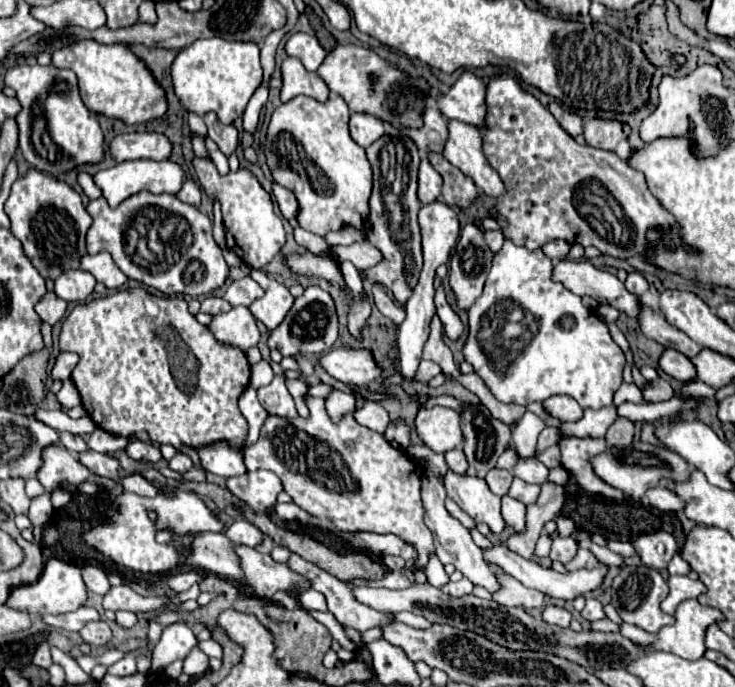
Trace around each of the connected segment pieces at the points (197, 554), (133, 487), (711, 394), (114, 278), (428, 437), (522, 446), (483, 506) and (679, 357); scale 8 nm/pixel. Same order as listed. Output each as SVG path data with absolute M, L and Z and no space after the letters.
M205 533L193 539L193 553L185 559L191 567L199 567L235 581L243 579L241 561L235 545L223 533Z
M127 473L123 475L123 489L133 491L137 495L157 495L157 487L151 485L149 479L145 479L141 473Z
M697 381L697 383L685 383L683 393L685 393L685 395L699 395L699 397L715 399L715 393L717 393L717 391L715 391L713 387L709 387L709 385L705 385L705 383Z
M101 251L101 253L95 253L95 255L89 255L89 253L83 255L79 267L83 271L89 271L107 289L117 289L117 287L121 287L127 281L127 277L113 263L113 259L111 259L111 255L107 251Z
M451 407L419 409L415 427L425 445L435 453L447 453L463 445L459 415Z
M525 413L519 421L511 423L513 431L513 445L517 447L519 455L533 455L533 447L537 445L539 433L545 429L543 419L539 419L535 413Z
M449 469L443 477L443 485L447 495L477 523L487 523L493 533L501 533L505 529L505 521L501 517L501 497L489 489L485 479L459 475Z
M665 349L661 359L659 359L659 365L661 369L679 379L679 381L695 381L697 379L697 371L695 371L695 365L691 363L689 357L685 357L683 353L679 351L673 351L673 349Z

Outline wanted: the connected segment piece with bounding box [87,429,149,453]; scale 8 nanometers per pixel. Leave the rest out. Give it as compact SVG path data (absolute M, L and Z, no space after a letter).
M97 429L93 435L89 435L87 445L89 445L89 449L93 449L97 453L111 453L111 451L127 447L127 445L135 441L149 441L148 434L146 432L139 432L128 438L113 437L113 435L107 435L103 429Z

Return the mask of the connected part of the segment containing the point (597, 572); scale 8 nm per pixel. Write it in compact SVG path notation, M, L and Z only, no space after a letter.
M497 545L493 549L485 549L483 553L485 553L487 563L493 563L493 565L501 567L505 573L519 579L525 587L533 587L533 589L541 591L543 595L549 595L551 599L561 599L561 601L573 601L579 595L585 595L585 593L591 593L591 591L599 589L603 585L605 575L609 573L609 565L605 565L605 563L601 563L595 569L577 569L577 571L569 571L569 573L557 573L549 567L541 567L535 561L521 559L519 555L513 555L513 551L505 551L505 547L501 547L501 545Z

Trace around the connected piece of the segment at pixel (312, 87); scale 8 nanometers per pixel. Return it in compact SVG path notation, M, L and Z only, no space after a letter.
M287 57L281 65L283 73L283 87L281 87L281 101L289 101L297 95L309 95L317 101L325 101L329 97L329 87L325 81L303 67L297 57Z

